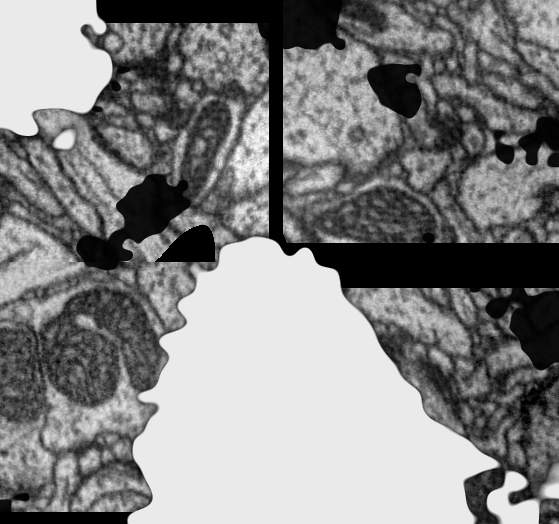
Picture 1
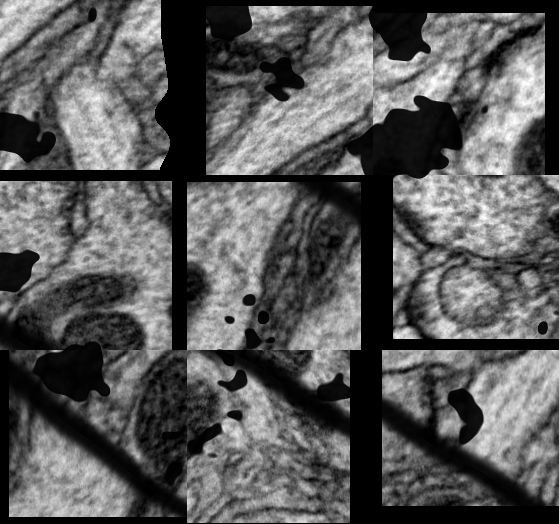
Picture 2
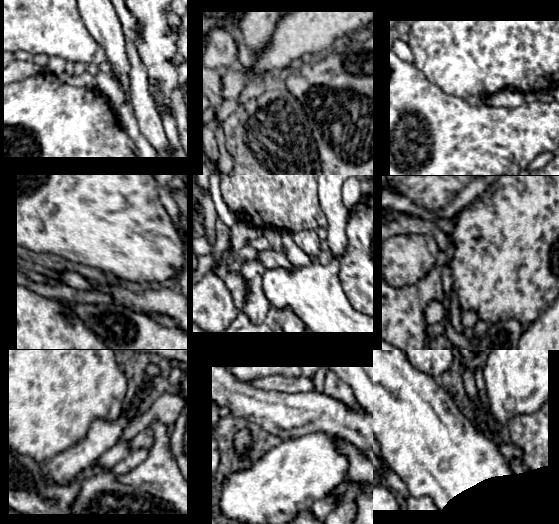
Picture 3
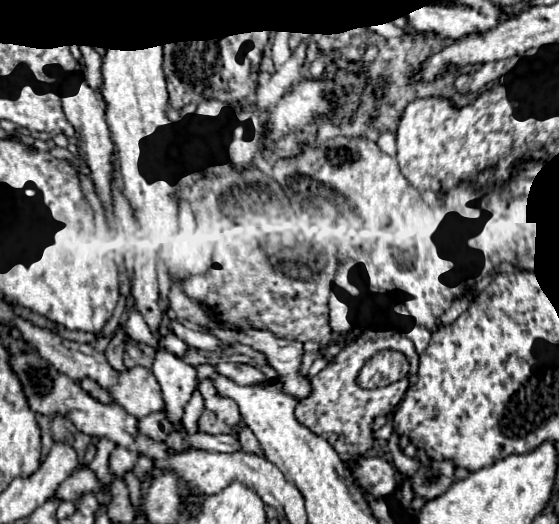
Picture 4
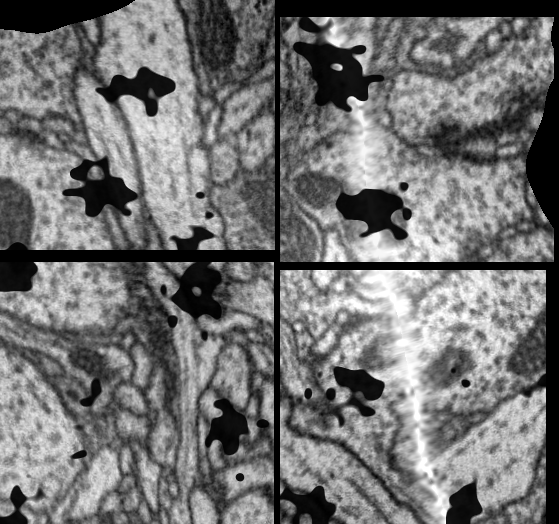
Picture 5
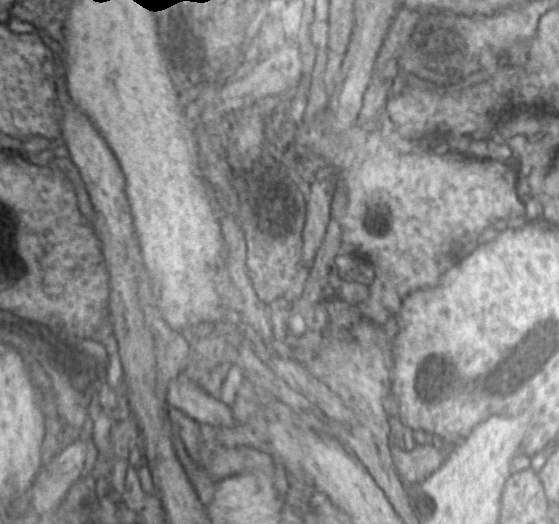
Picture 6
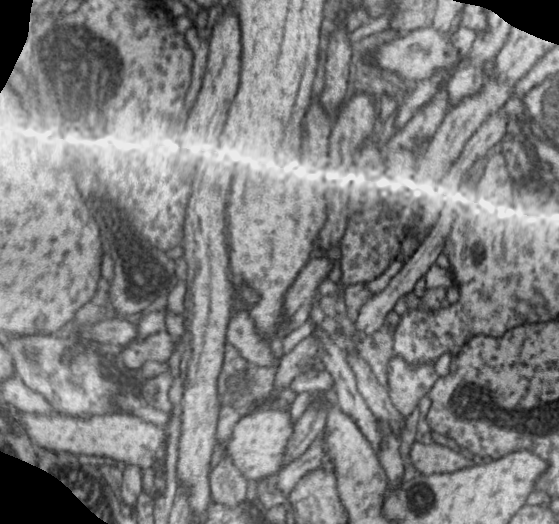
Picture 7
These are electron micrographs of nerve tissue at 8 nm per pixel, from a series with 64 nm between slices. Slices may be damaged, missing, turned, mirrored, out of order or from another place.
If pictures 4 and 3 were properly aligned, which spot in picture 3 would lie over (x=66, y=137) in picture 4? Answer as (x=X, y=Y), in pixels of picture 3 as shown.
(x=94, y=62)

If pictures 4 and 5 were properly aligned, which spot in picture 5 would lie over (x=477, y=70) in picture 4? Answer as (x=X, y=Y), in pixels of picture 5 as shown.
(x=454, y=30)

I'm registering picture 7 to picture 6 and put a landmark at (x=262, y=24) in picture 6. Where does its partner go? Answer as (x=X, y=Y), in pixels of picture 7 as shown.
(x=417, y=4)

